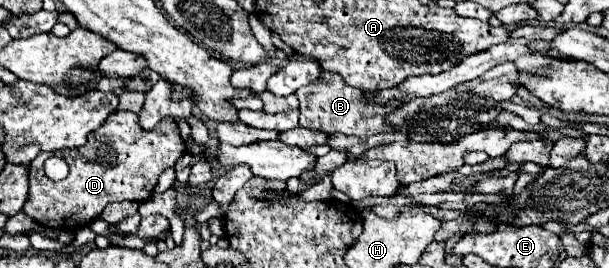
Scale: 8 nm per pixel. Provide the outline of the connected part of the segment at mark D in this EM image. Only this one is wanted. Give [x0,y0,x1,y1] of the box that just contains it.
[22,110,186,232]

